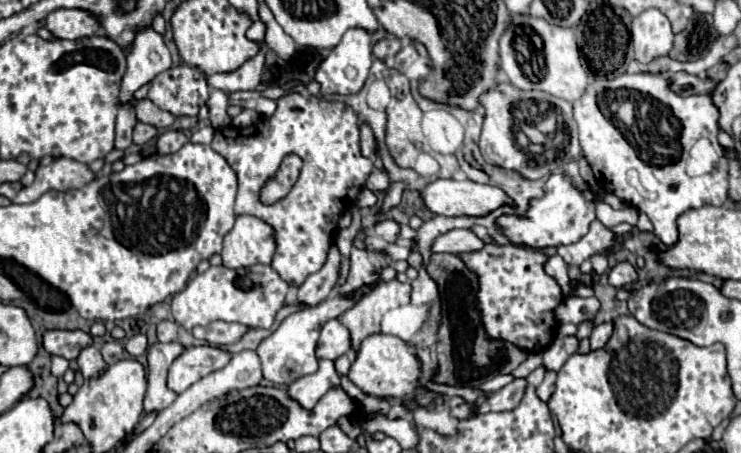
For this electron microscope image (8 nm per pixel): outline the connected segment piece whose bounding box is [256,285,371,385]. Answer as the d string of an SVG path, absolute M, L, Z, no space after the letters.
M363 286L355 292L355 294L348 295L348 293L336 293L332 291L330 297L320 303L320 307L306 307L306 309L300 309L292 315L288 315L280 327L270 335L266 337L260 347L256 349L260 361L262 361L262 371L264 371L264 379L276 383L276 385L288 385L304 375L312 375L318 371L318 359L314 355L314 349L316 349L316 341L318 341L318 335L320 335L320 327L328 321L328 319L338 319L344 311L348 311L350 307L353 307L360 297L371 291L371 286Z

